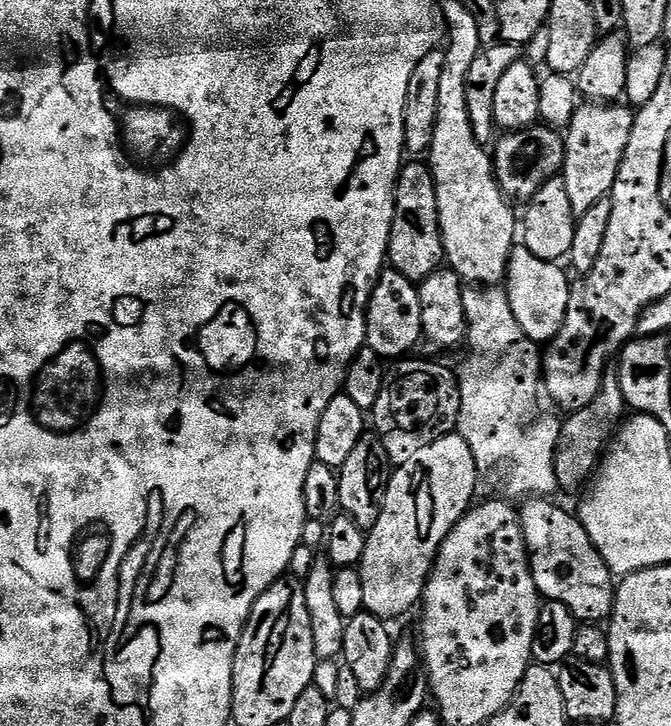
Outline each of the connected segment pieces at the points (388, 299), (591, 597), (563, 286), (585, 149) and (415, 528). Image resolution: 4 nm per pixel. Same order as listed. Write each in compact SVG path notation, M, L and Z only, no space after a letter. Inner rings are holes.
M391 266L385 267L372 291L368 303L366 322L366 346L374 350L386 362L396 362L407 357L416 343L421 343L424 334L422 326L422 302L419 287L413 281L398 274Z
M532 498L525 508L519 509L536 588L545 601L553 600L569 608L577 621L607 621L616 601L612 571L590 542L579 519L552 502L548 498Z
M523 246L513 247L508 259L506 291L510 298L510 310L514 310L514 318L518 318L518 326L537 346L547 345L562 330L562 322L568 309L569 273L560 269L559 263L538 258L538 254L530 254Z
M584 102L574 114L564 136L564 167L562 175L570 194L574 214L581 216L603 196L609 195L618 178L620 163L630 142L634 112L616 102Z
M459 434L438 438L426 450L414 454L410 462L399 465L391 473L386 490L386 498L382 510L378 514L378 522L367 533L366 554L362 554L358 571L362 578L362 598L364 611L374 614L379 620L393 622L404 616L412 607L421 603L424 585L445 538L454 525L462 519L464 513L473 507L472 495L476 492L476 475L478 469L474 462L474 454L470 454L470 446Z

